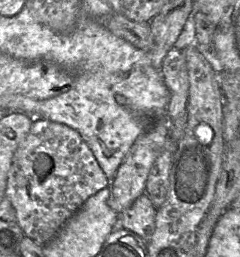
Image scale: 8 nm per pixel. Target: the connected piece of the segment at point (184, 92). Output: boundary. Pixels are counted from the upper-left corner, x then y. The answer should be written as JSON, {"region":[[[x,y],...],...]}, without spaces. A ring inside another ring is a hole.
{"region":[[[174,45],[164,57],[160,69],[164,82],[170,91],[168,115],[171,121],[180,117],[187,117],[190,84],[182,50]]]}

